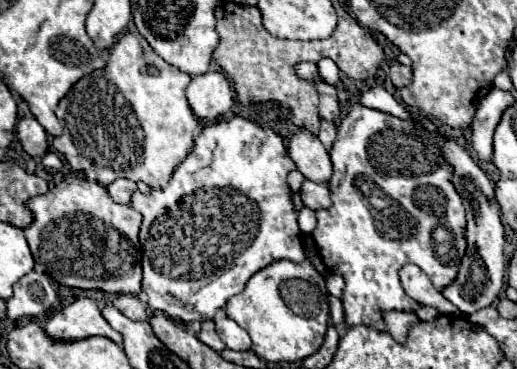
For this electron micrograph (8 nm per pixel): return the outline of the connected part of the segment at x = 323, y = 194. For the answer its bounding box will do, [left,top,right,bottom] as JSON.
[300,181,330,211]

